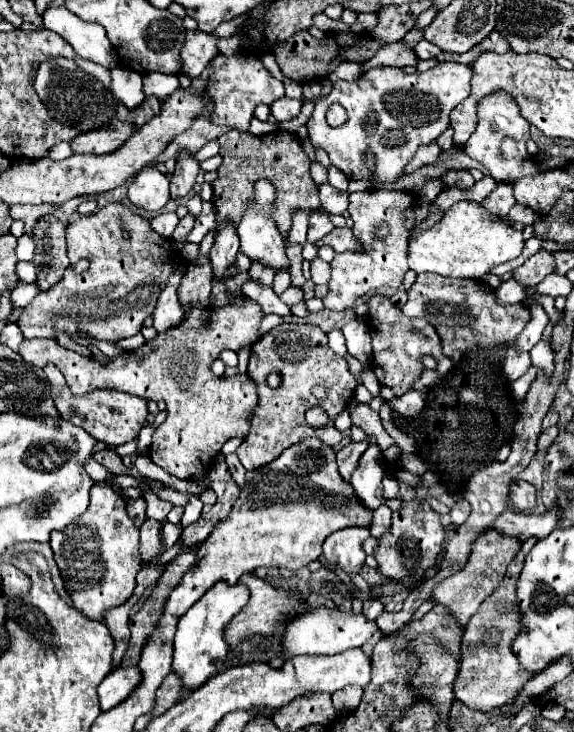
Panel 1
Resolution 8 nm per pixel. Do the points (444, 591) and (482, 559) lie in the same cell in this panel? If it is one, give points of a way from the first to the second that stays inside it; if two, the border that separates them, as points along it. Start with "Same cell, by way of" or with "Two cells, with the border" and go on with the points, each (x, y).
Same cell, by way of (464, 580)

